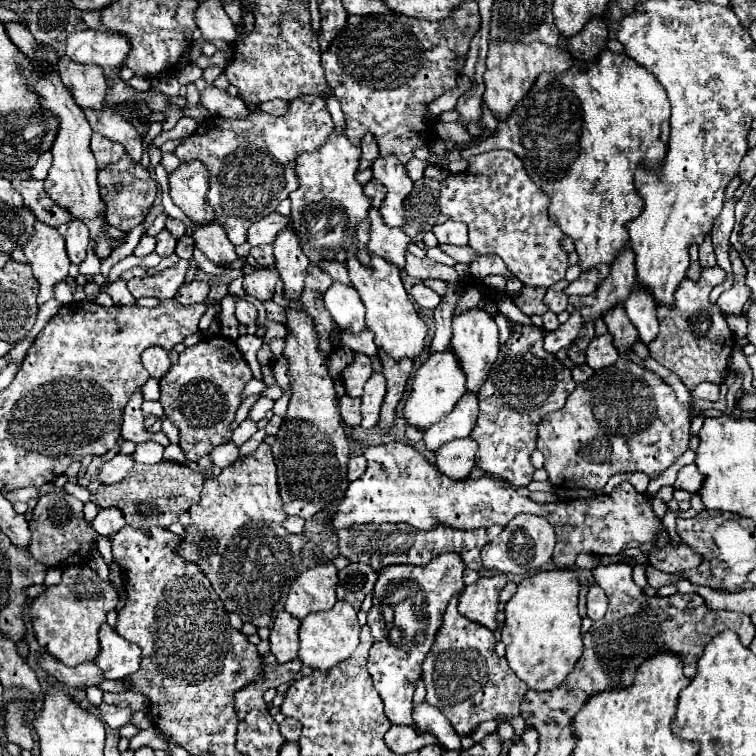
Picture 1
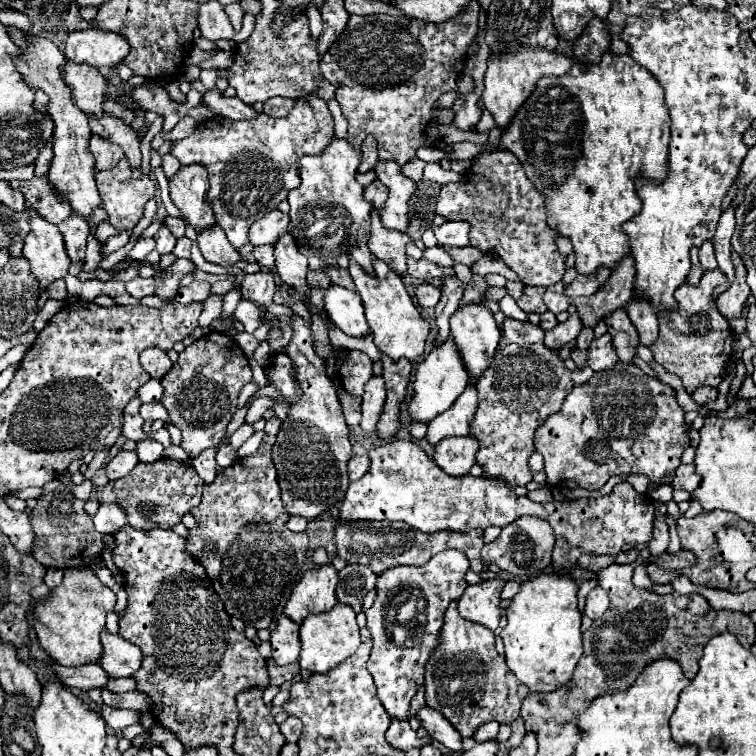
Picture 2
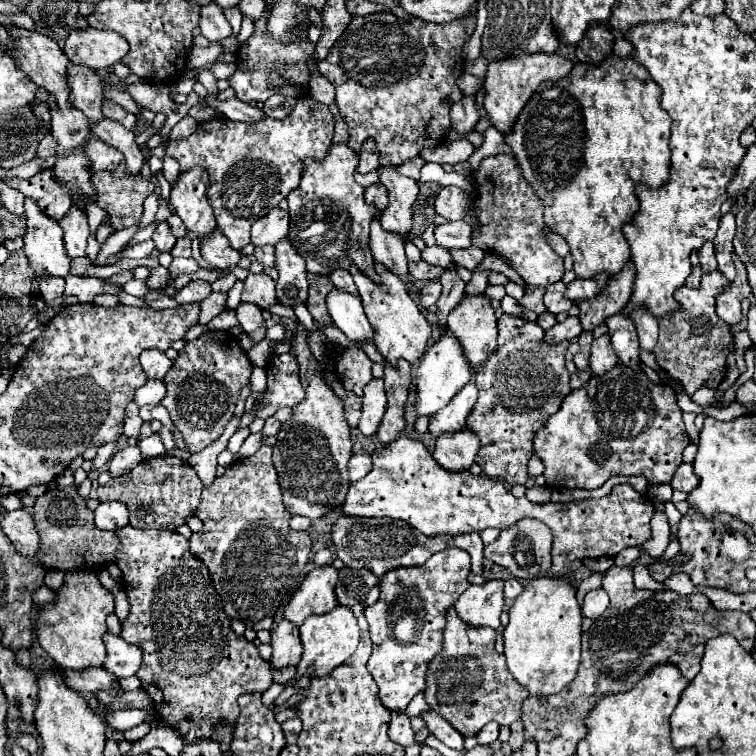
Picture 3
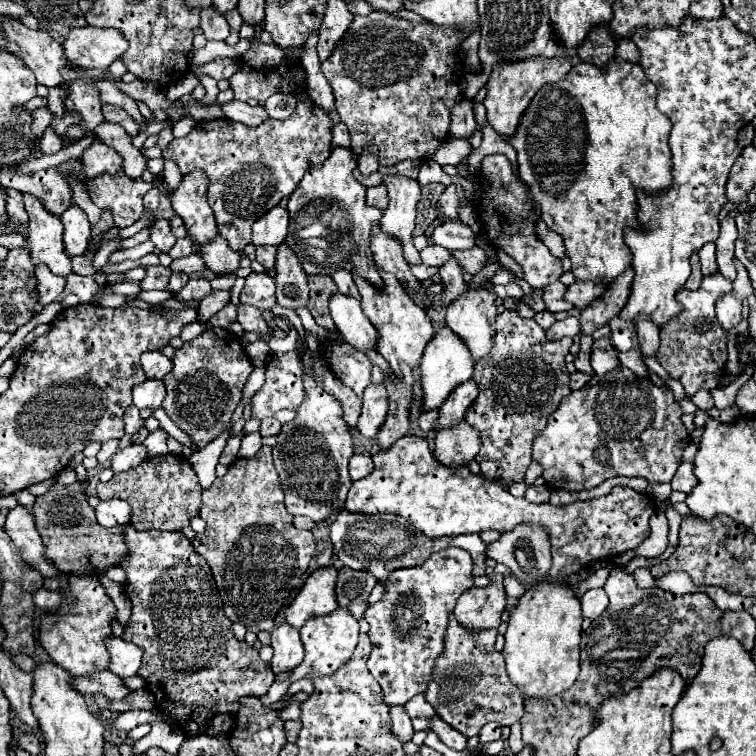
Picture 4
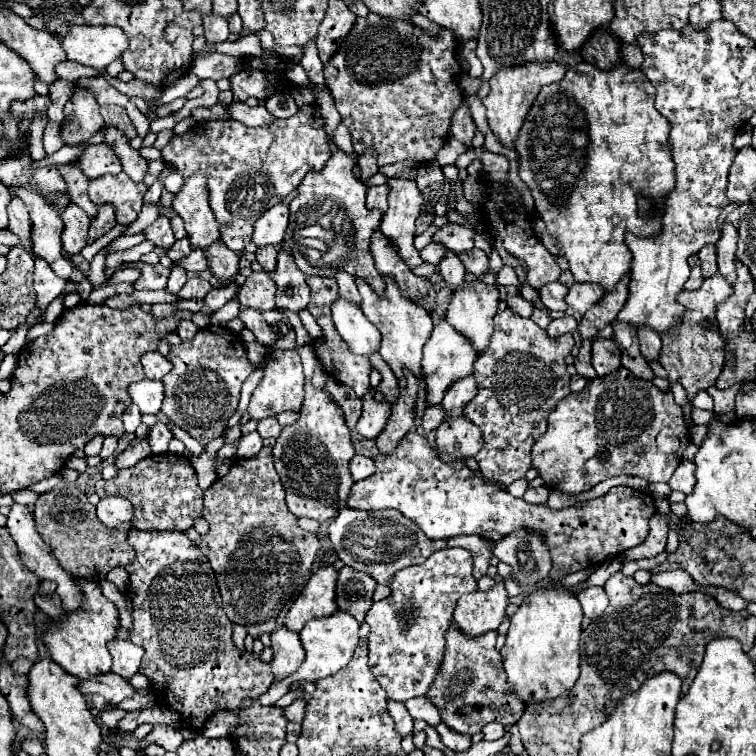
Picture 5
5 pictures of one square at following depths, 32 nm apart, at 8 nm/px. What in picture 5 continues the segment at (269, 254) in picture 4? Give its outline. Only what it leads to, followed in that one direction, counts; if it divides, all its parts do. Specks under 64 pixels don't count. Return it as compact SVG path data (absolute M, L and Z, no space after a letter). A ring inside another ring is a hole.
M262 246L256 252L256 260L260 262L264 272L274 272L274 268L276 268L276 256L278 256L278 252L274 250L274 246Z

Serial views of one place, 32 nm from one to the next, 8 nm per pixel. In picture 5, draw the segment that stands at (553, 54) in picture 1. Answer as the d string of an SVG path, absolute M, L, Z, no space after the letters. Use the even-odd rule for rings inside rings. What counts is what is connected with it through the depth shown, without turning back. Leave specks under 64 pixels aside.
M544 60L544 62L530 62L524 66L504 68L496 76L490 78L490 94L482 102L486 106L490 130L500 140L502 146L514 148L516 136L520 134L520 124L524 124L524 116L528 116L528 108L532 108L532 100L536 100L536 96L540 94L542 84L560 80L564 76L564 72L566 72L564 64Z

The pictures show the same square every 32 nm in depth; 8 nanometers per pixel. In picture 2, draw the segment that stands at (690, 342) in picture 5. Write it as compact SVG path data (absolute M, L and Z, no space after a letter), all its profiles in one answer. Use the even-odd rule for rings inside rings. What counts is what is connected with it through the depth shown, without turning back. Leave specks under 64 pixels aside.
M718 268L704 272L700 286L682 284L674 292L678 308L658 316L660 336L650 350L660 366L664 366L670 374L676 374L684 382L688 394L694 394L694 390L702 384L716 388L726 376L726 364L732 354L734 334L730 330L730 324L718 314L712 298L714 288L718 288L720 284L726 284L724 272L720 272Z

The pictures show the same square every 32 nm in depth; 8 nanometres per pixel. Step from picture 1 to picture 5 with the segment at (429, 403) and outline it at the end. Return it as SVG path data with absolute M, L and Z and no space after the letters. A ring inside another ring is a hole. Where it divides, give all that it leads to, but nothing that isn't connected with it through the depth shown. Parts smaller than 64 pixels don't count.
M446 318L438 320L432 328L432 336L428 344L424 346L424 358L422 358L422 370L426 376L426 390L428 390L428 404L442 402L444 392L452 382L472 374L474 362L476 362L476 350L472 348L472 344L468 344L468 340L464 340L464 336L460 336L460 332L456 332L456 328L452 328L452 324L448 324Z

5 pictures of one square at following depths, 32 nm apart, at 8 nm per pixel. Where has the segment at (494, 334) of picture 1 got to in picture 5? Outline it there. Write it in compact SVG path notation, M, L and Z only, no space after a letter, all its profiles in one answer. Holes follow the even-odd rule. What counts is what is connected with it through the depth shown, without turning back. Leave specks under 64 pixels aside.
M464 282L452 294L446 318L458 332L470 338L478 354L488 346L498 298L498 286L486 282Z

